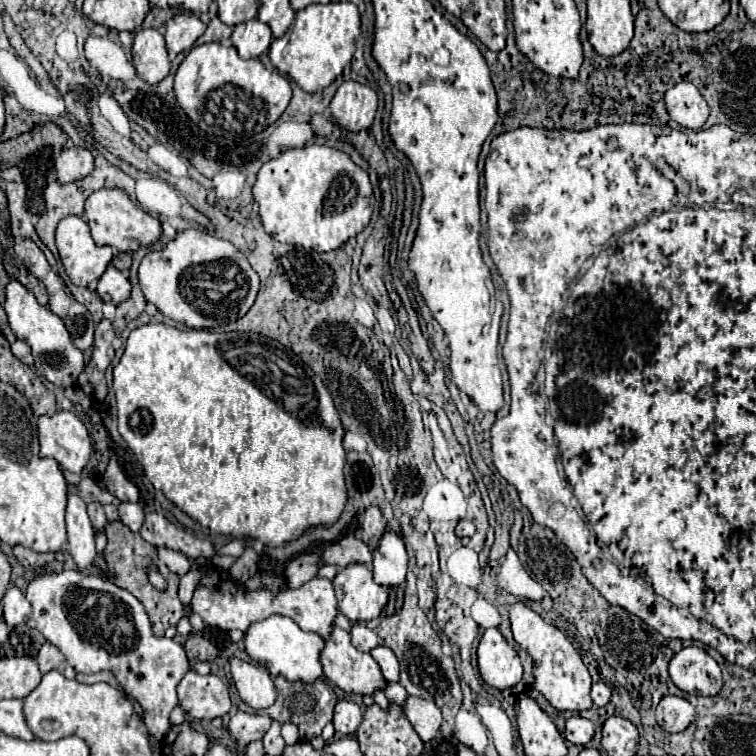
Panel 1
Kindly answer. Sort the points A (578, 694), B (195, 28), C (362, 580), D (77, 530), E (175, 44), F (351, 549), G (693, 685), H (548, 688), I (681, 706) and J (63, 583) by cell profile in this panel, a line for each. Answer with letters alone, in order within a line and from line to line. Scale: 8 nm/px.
A H
B E
C
D
F
G
I
J

